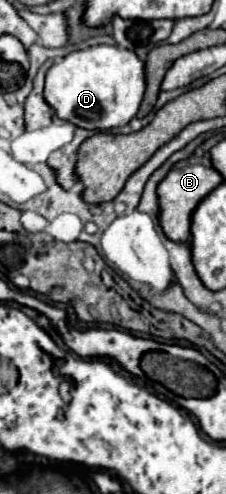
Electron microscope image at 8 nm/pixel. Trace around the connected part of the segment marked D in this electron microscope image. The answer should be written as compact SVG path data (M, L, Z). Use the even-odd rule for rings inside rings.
M96 44L70 52L46 74L44 98L52 110L86 130L110 130L126 126L138 112L146 92L146 64L134 50Z

